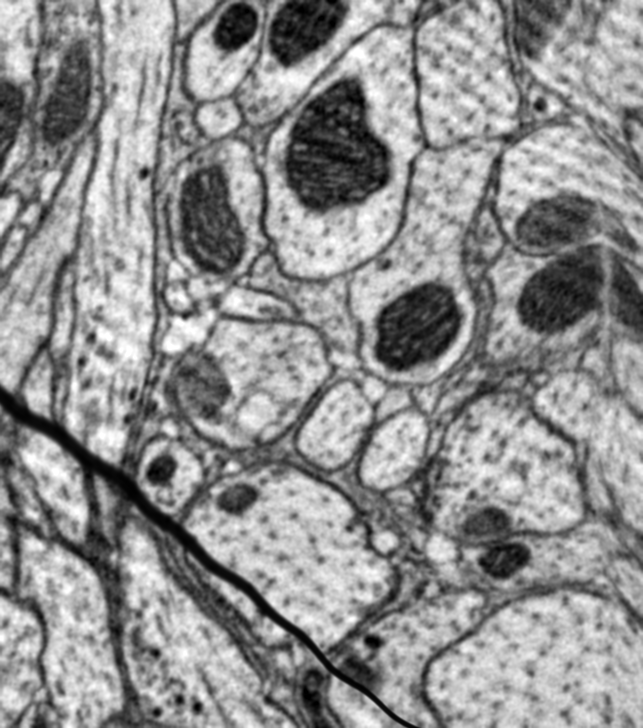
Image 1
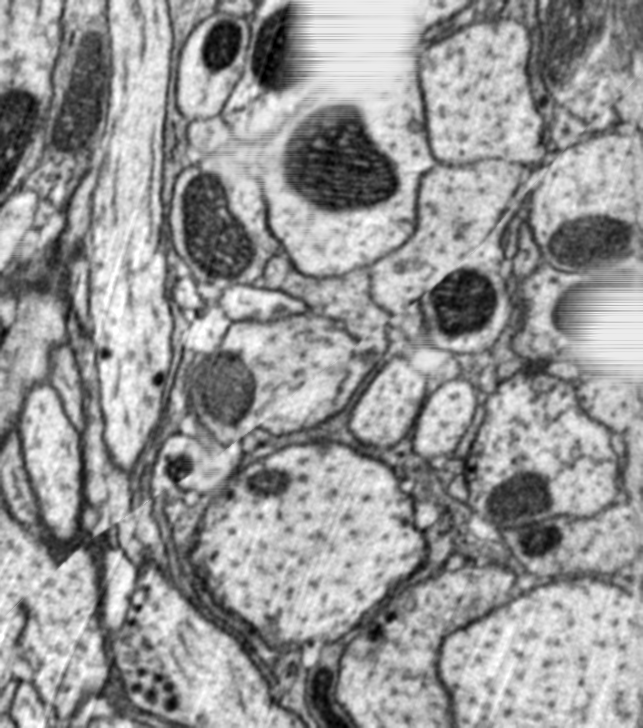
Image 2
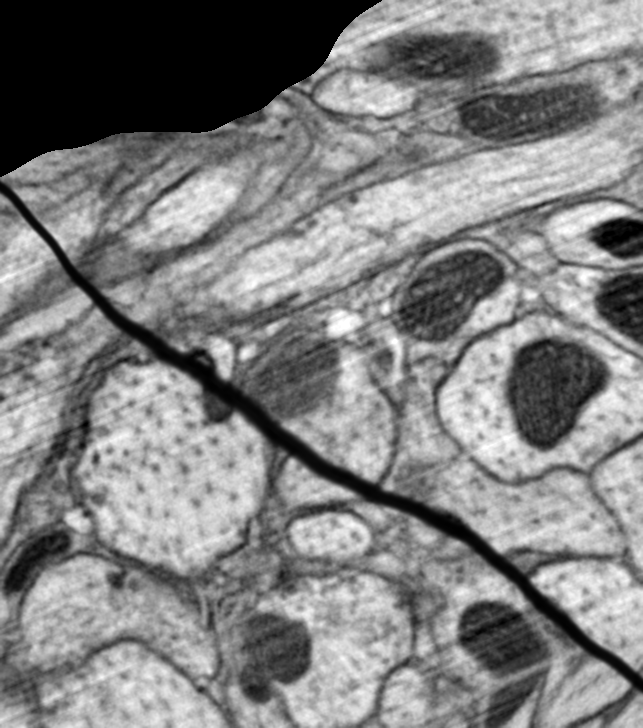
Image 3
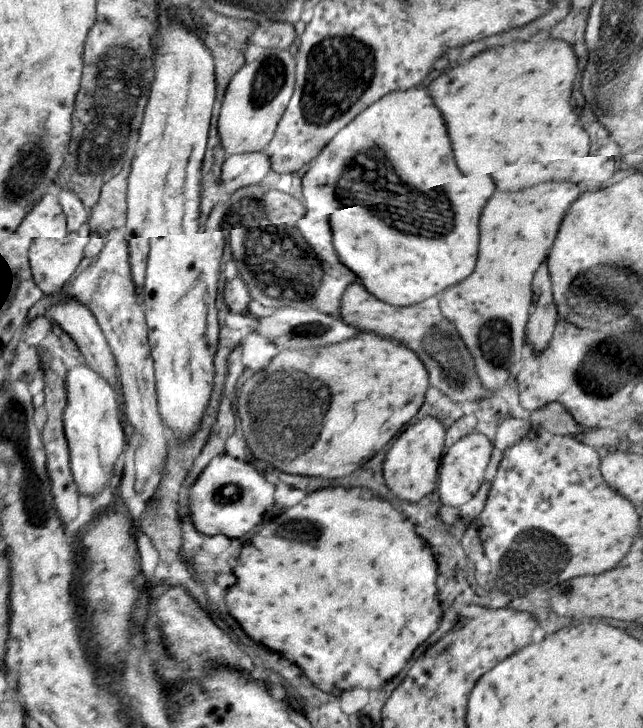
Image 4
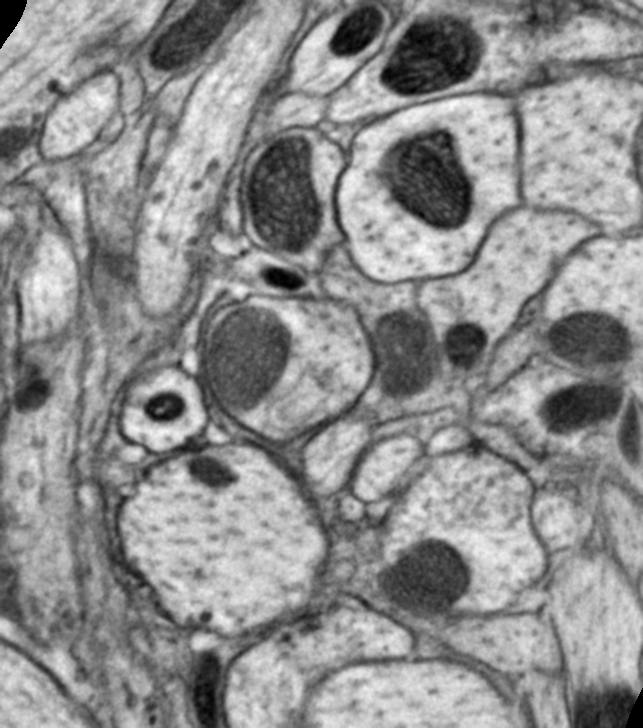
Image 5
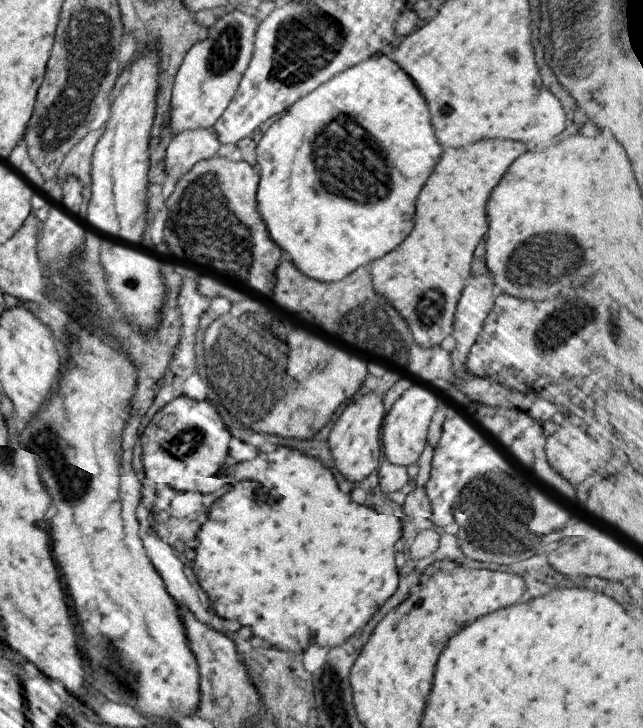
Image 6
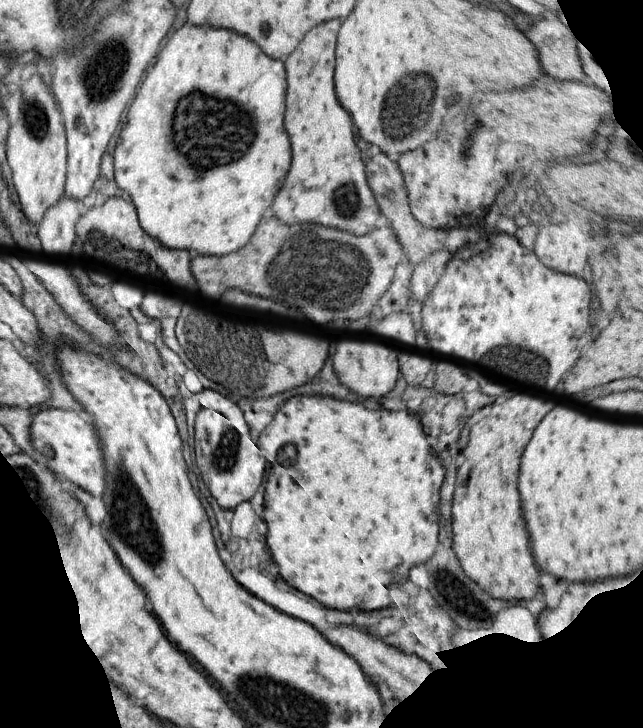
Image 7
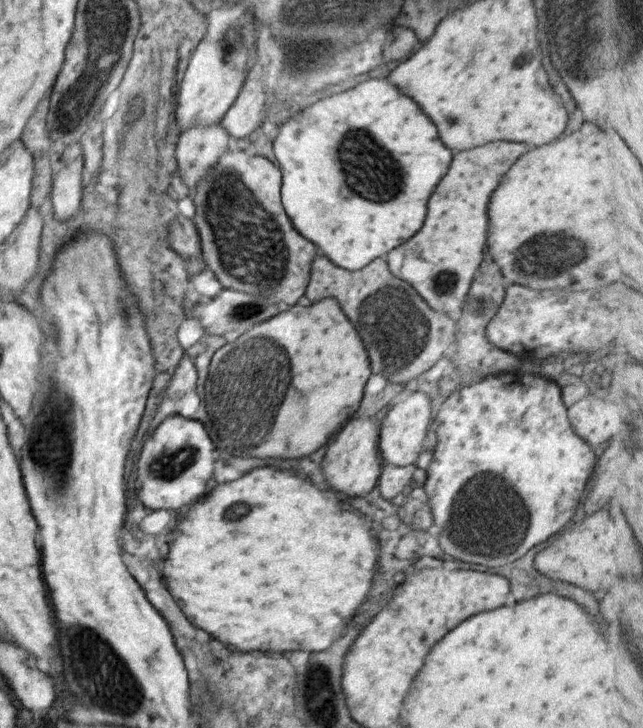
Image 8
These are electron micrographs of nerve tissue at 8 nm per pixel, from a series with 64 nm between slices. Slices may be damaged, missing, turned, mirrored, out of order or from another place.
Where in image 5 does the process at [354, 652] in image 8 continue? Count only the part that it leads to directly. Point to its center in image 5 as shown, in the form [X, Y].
[267, 690]

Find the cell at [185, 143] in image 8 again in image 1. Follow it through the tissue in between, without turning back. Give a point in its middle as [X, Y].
[217, 121]

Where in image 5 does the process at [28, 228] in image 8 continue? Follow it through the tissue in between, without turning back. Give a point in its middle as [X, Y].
[59, 184]

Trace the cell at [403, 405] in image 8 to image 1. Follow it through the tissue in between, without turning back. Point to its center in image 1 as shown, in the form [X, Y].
[394, 453]

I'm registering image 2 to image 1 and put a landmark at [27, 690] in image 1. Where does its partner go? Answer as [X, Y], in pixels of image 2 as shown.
[8, 664]

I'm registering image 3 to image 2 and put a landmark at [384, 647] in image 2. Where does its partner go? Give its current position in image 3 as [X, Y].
[104, 592]

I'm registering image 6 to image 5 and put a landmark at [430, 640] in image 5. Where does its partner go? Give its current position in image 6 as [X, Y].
[536, 575]

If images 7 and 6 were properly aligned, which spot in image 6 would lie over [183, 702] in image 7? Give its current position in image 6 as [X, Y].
[31, 618]

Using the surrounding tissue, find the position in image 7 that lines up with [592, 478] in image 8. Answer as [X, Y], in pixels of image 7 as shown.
[593, 301]

